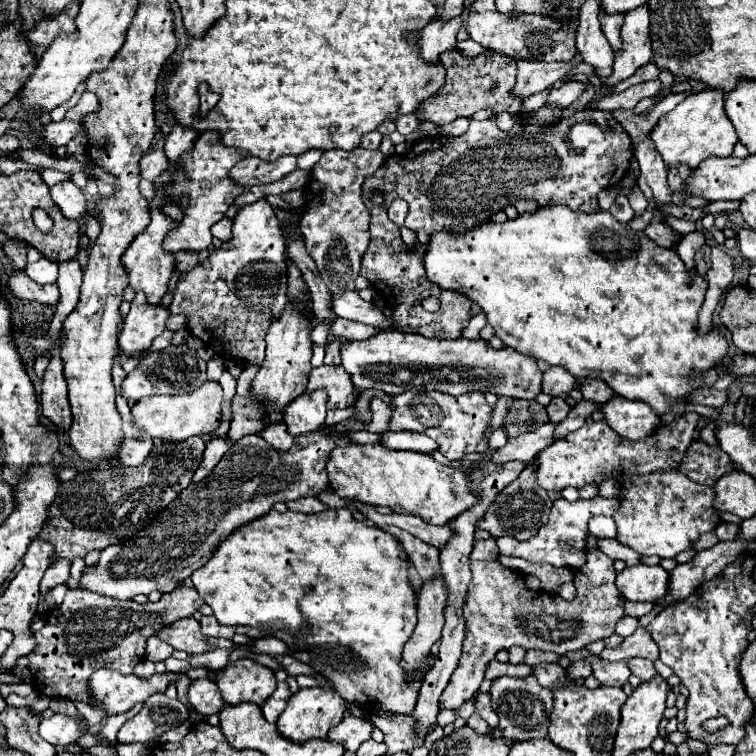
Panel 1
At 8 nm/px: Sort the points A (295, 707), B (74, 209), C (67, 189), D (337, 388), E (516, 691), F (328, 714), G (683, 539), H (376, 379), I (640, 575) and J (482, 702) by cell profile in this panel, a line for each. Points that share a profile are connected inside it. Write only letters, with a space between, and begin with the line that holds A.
A F
B C
D
E
G
H
I
J

